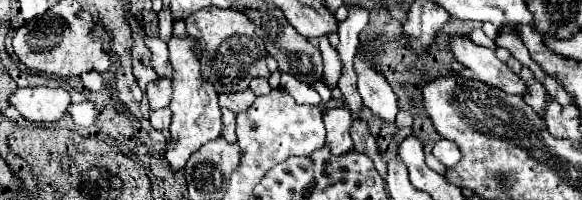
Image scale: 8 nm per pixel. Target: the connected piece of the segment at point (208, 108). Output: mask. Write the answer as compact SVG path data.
M171 37L171 41L169 41L169 61L173 67L173 73L171 73L173 97L171 97L169 109L173 113L173 121L169 127L171 141L167 143L167 149L165 149L165 161L173 173L183 169L187 159L197 149L201 149L205 143L221 137L221 129L223 129L221 109L217 105L217 93L215 93L213 85L201 77L199 59L197 59L197 53L193 53L193 47L195 47L193 37L185 37L185 39Z

